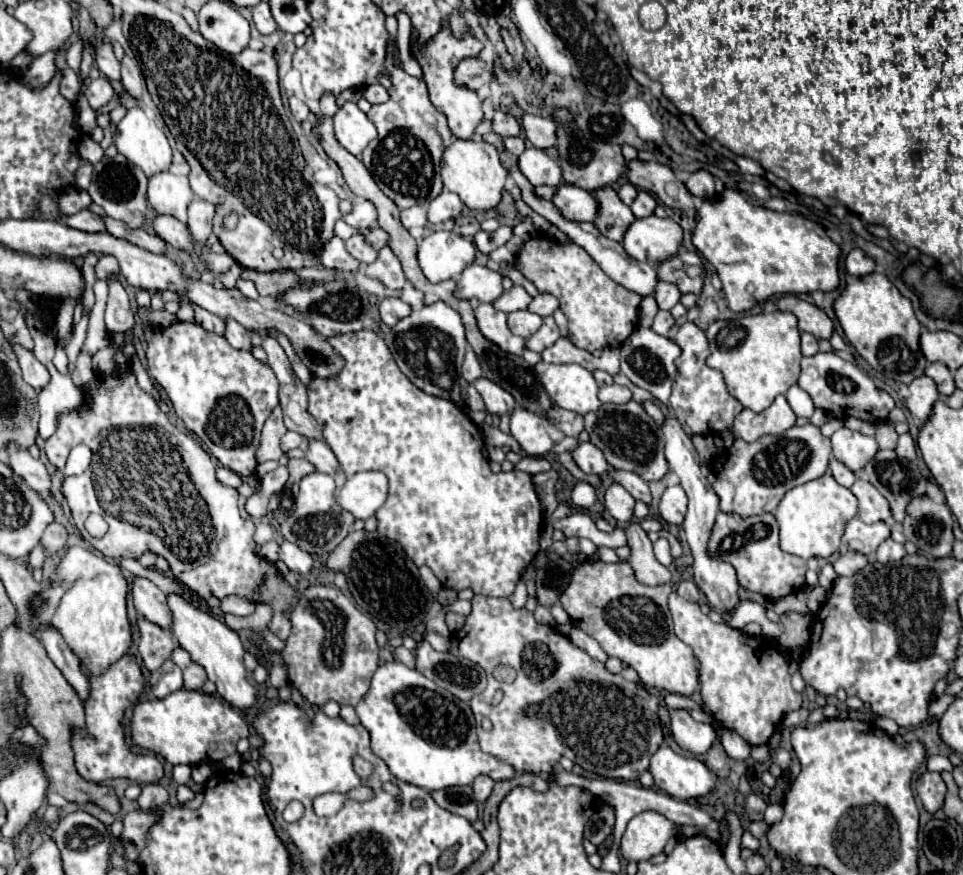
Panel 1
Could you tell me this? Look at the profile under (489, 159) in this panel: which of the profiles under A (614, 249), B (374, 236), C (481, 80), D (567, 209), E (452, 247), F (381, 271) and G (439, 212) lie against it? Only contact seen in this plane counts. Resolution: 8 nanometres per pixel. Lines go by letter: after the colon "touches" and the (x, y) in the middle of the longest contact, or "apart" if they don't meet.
A: touches (506, 168)
B: apart
C: apart
D: apart
E: apart
F: apart
G: touches (457, 195)

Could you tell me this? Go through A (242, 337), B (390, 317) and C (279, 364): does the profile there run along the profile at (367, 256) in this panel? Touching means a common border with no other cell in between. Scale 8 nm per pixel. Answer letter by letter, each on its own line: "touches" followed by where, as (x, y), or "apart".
A: apart
B: apart
C: apart

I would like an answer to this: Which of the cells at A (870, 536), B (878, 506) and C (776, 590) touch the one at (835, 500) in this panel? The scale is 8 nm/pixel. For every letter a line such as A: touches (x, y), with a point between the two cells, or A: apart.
A: touches (844, 529)
B: touches (856, 500)
C: touches (779, 541)

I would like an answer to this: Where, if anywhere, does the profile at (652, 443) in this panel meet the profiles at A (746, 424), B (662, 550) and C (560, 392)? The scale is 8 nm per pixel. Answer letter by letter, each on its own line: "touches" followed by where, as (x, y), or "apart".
A: apart
B: apart
C: touches (593, 412)

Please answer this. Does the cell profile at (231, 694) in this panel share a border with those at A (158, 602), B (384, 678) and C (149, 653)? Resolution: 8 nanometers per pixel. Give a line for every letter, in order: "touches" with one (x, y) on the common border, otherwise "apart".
A: touches (169, 611)
B: apart
C: touches (172, 635)

